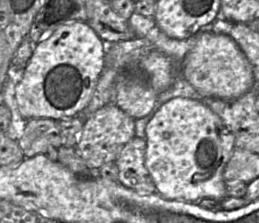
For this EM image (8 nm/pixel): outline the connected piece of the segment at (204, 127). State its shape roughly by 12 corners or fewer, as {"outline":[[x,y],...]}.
{"outline":[[172,98],[145,134],[156,193],[227,197],[234,135],[209,107]]}

